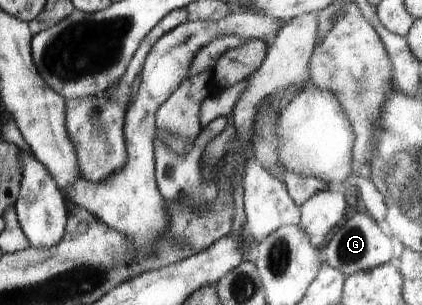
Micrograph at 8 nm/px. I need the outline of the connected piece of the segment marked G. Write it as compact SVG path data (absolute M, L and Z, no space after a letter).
M355 213L335 231L322 250L322 260L333 269L338 269L345 277L356 271L373 269L385 263L395 262L393 251L396 242L379 228L377 222L368 213Z

